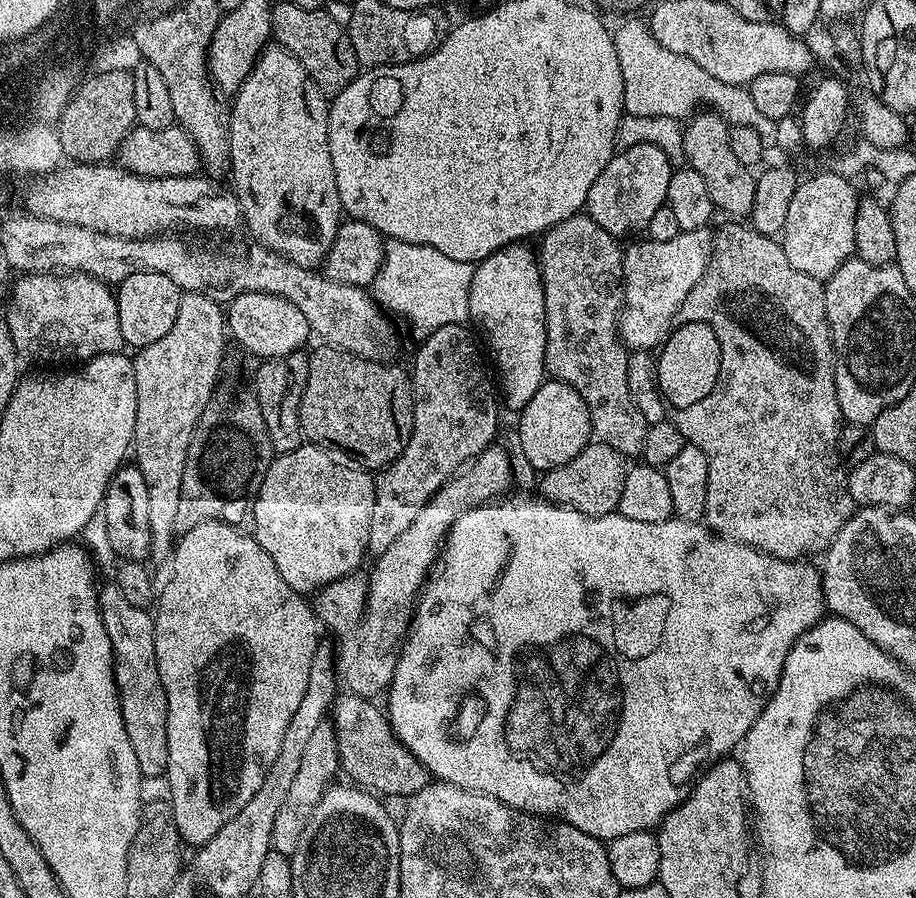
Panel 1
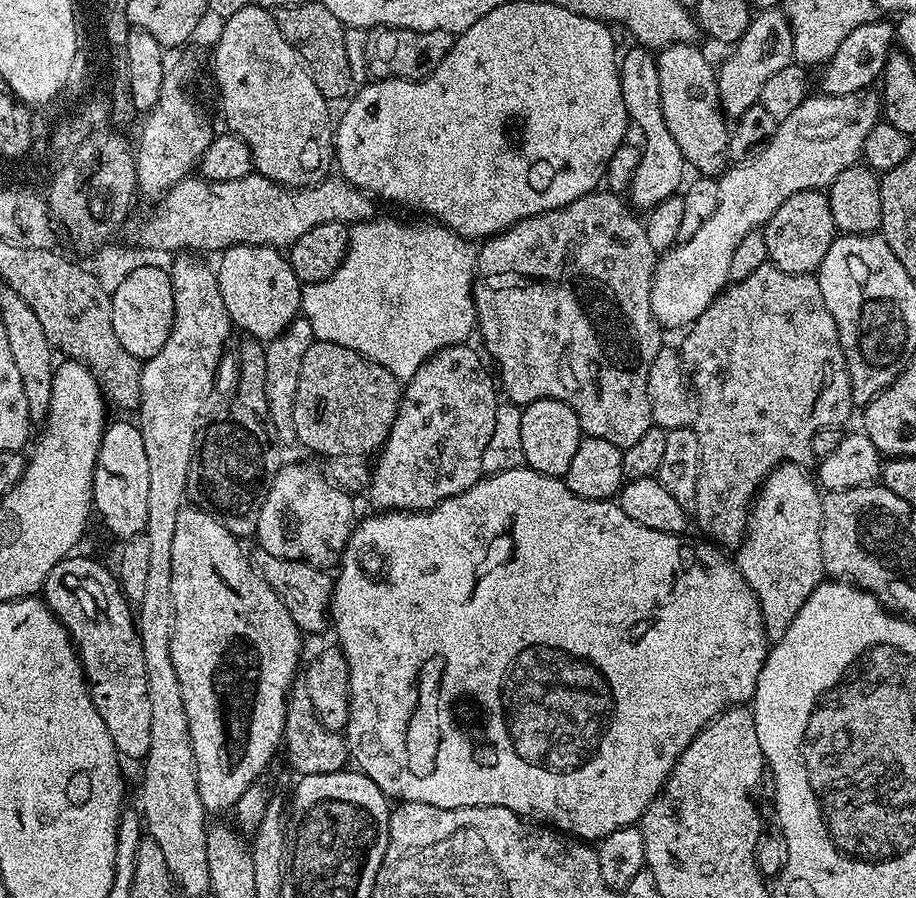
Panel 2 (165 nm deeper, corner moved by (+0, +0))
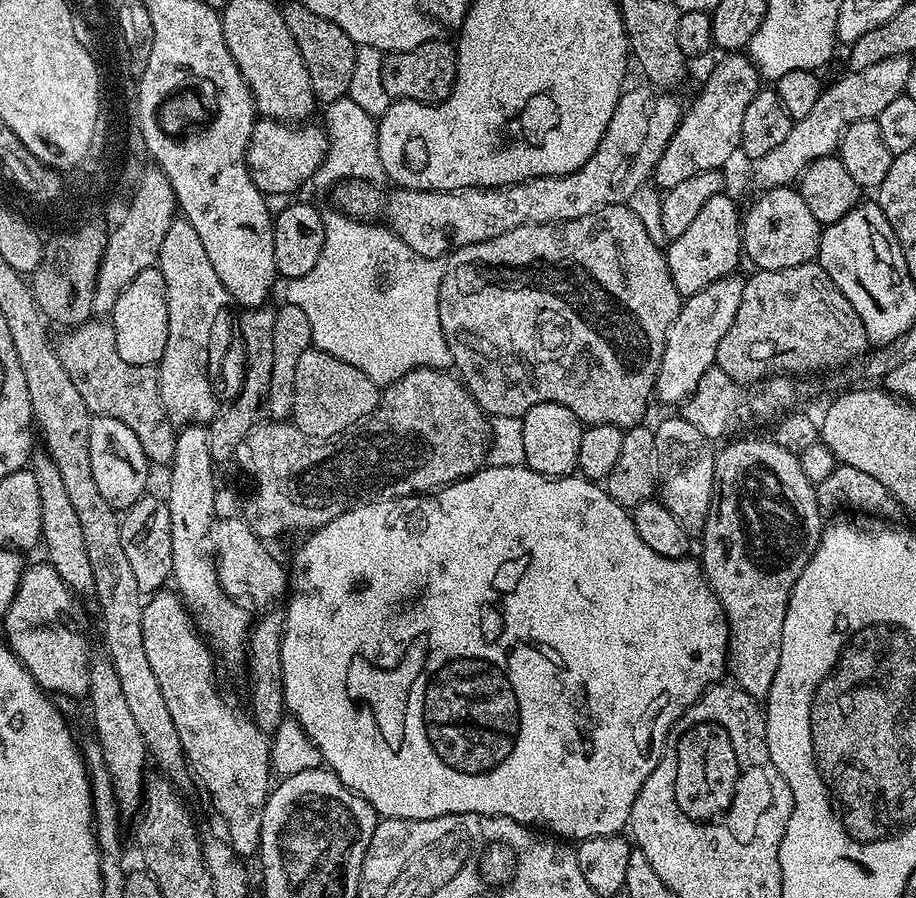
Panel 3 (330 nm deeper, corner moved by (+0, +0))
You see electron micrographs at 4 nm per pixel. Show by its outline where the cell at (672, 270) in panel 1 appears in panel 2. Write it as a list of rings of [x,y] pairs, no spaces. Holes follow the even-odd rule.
[[[865,90],[841,96],[823,94],[809,95],[808,99],[790,114],[790,118],[779,121],[774,138],[770,138],[770,146],[762,150],[762,154],[750,158],[741,164],[732,164],[719,177],[718,207],[714,214],[702,222],[702,227],[694,234],[694,238],[677,243],[657,259],[656,269],[652,275],[650,290],[650,306],[657,324],[661,329],[687,329],[695,324],[696,319],[706,311],[713,300],[724,291],[730,280],[730,262],[734,259],[734,250],[738,250],[738,242],[746,238],[753,230],[763,229],[768,220],[786,202],[786,198],[794,198],[799,192],[827,189],[828,185],[842,174],[851,164],[857,163],[864,155],[864,143],[882,116],[882,105],[875,91]]]

